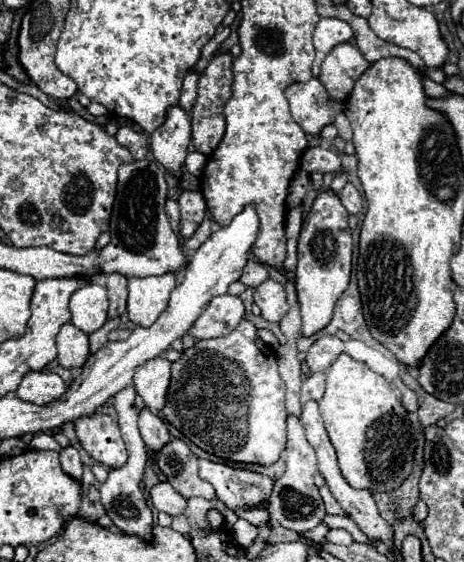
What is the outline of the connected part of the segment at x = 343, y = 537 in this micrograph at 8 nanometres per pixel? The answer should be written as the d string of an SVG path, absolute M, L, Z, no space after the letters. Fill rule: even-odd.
M329 530L327 540L329 540L329 542L333 542L333 544L345 544L345 546L353 544L351 534L349 534L349 532L345 532L345 530Z

